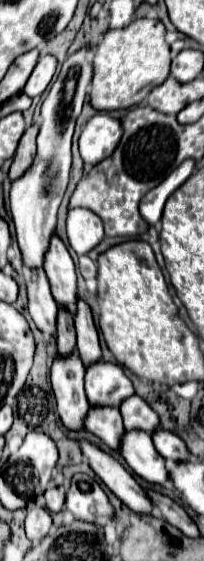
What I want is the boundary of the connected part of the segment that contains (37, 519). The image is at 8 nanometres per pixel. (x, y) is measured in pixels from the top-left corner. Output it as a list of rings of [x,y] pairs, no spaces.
[[[44,507],[32,509],[26,515],[26,537],[32,543],[40,543],[44,535],[50,531],[50,527],[52,527],[52,517],[50,517],[50,511]]]

